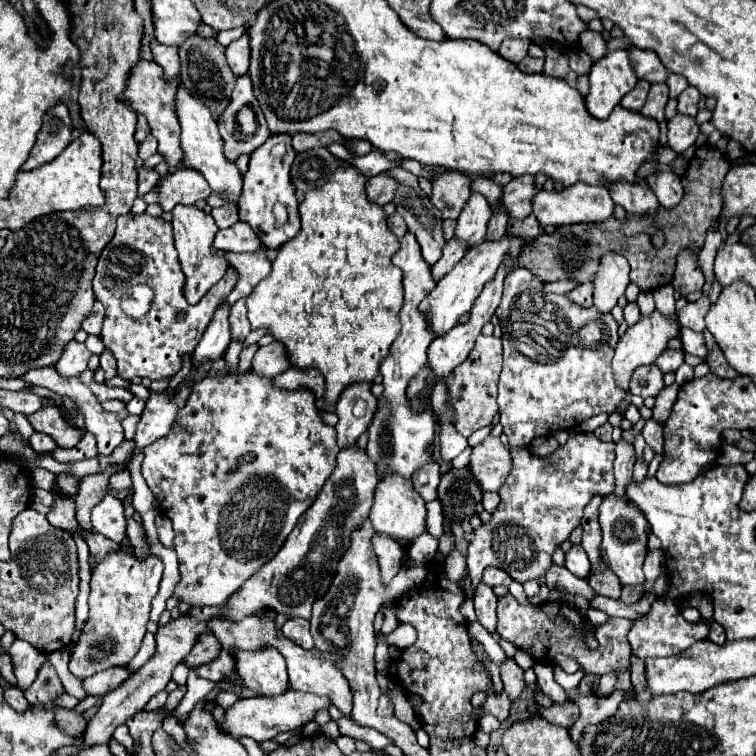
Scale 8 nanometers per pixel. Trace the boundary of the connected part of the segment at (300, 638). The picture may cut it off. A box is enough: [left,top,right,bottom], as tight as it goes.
[283,617,313,649]

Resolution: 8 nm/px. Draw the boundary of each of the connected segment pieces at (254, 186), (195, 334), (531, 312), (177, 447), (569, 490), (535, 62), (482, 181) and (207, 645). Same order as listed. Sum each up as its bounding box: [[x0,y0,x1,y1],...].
[[239,135,299,249],[93,215,239,379],[497,267,625,447],[143,359,337,607],[469,433,615,585],[519,57,543,73],[471,177,501,207],[185,635,221,667]]

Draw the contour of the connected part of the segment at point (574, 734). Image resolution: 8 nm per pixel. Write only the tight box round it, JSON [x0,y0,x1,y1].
[567,689,635,747]

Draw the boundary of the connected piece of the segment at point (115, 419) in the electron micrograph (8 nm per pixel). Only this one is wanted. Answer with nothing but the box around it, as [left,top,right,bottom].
[21,367,127,455]

